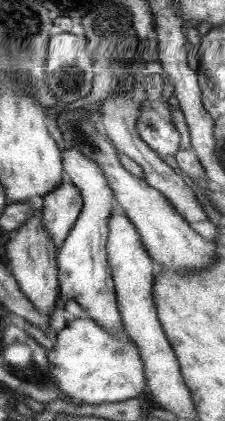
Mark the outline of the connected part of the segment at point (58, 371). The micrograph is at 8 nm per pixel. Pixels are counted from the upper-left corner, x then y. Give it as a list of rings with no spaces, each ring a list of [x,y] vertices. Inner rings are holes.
[[[83,315],[68,323],[54,336],[54,345],[48,351],[48,362],[55,386],[84,404],[113,404],[136,398],[148,390],[145,362],[125,332],[111,335],[95,320]]]

